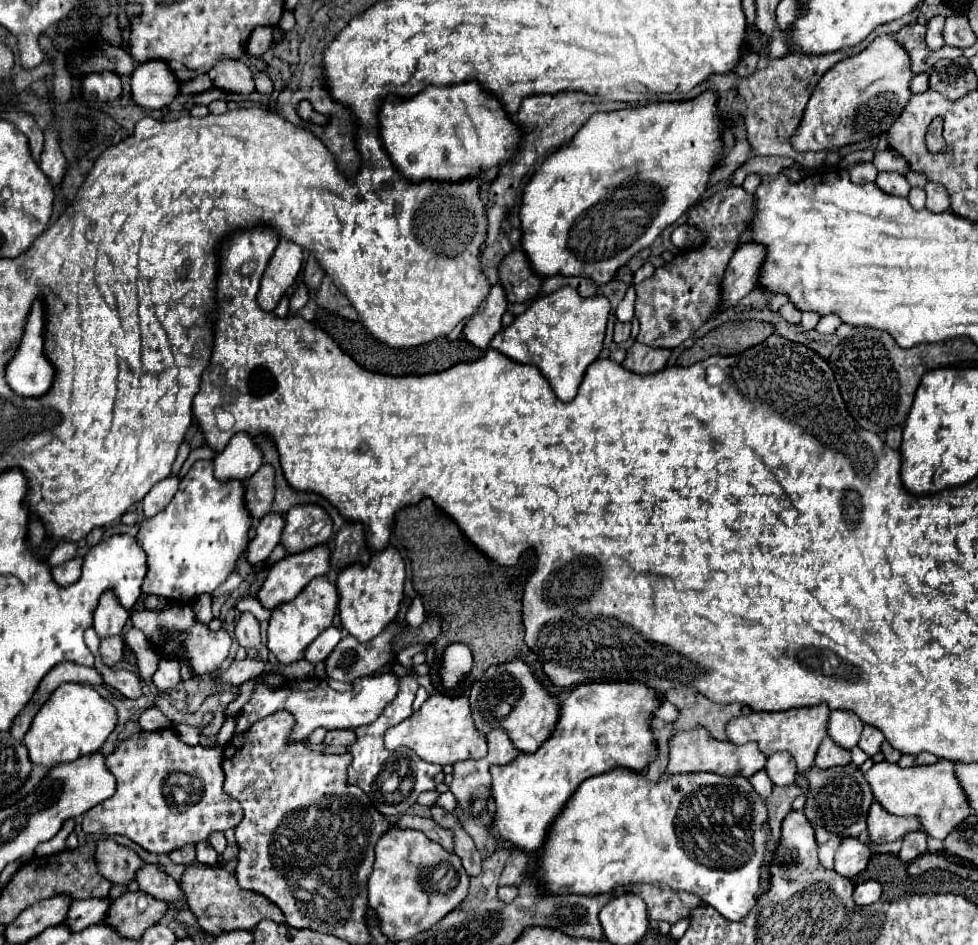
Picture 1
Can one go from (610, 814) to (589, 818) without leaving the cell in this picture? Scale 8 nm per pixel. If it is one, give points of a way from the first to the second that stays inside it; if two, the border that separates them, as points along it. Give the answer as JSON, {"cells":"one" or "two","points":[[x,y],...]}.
{"cells":"one","points":[[600,807]]}

